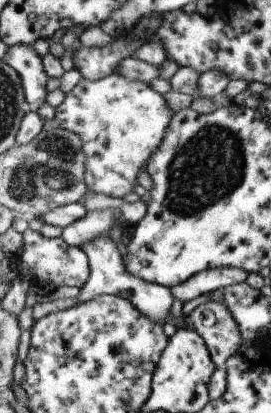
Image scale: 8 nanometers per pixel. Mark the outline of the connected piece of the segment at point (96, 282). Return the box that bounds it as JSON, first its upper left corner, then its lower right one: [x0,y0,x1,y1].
[80,235,175,323]

